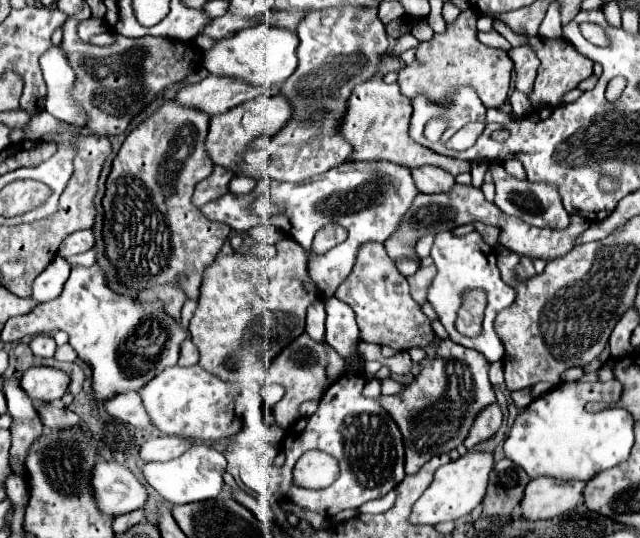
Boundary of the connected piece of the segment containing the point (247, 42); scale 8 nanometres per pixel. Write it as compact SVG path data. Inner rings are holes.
M261 23L257 27L243 29L233 37L217 41L209 51L203 53L201 67L205 67L213 75L235 77L249 85L261 85L269 89L281 85L297 69L297 45L299 39L295 33Z

